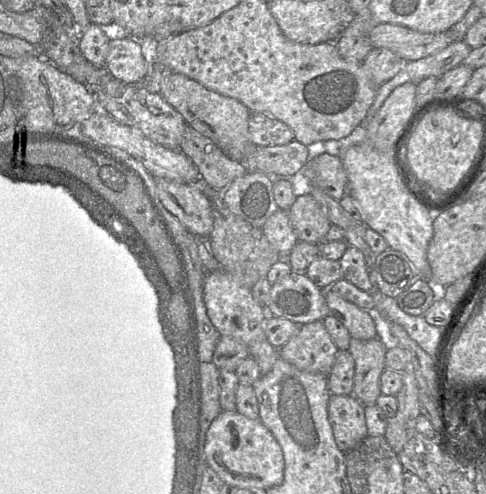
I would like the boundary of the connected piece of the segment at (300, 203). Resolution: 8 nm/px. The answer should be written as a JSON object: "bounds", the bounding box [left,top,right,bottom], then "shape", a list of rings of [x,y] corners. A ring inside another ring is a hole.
{"bounds":[288,193,331,244],"shape":[[[310,193],[297,196],[288,215],[299,241],[315,244],[325,241],[331,222]]]}

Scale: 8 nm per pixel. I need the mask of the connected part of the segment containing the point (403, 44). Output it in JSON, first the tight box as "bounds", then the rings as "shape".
{"bounds":[369,23,454,61],"shape":[[[380,23],[369,33],[373,48],[386,48],[407,61],[432,55],[454,42],[451,30],[441,33],[423,33],[408,27]]]}

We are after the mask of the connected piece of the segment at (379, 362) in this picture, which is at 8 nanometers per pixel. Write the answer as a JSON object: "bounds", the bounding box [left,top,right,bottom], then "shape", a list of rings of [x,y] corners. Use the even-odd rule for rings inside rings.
{"bounds":[348,337,386,406],"shape":[[[380,337],[350,339],[348,352],[355,363],[353,395],[364,406],[374,405],[381,394],[380,377],[385,367],[386,347]]]}

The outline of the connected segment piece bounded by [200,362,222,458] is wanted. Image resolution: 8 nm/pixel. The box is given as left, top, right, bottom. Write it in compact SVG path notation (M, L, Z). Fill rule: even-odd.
M213 362L201 363L202 430L200 433L200 458L205 451L206 436L212 422L222 412L220 404L219 369Z

